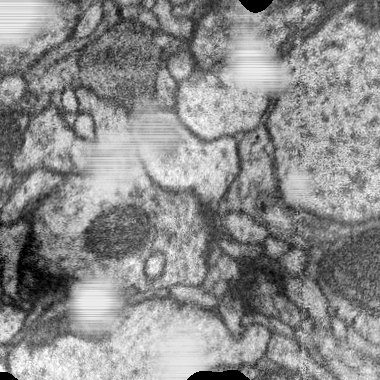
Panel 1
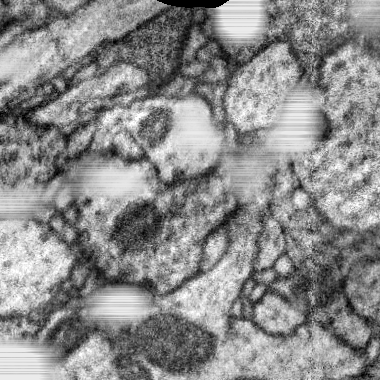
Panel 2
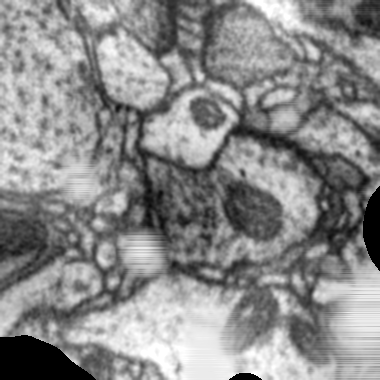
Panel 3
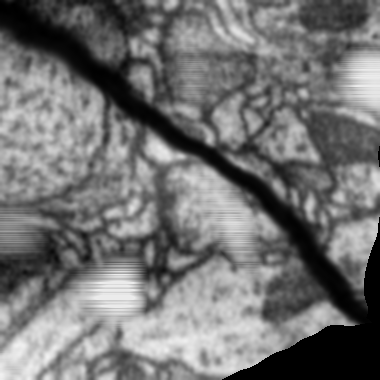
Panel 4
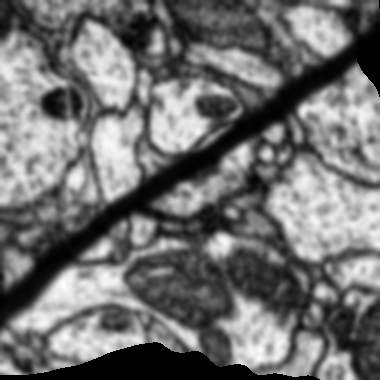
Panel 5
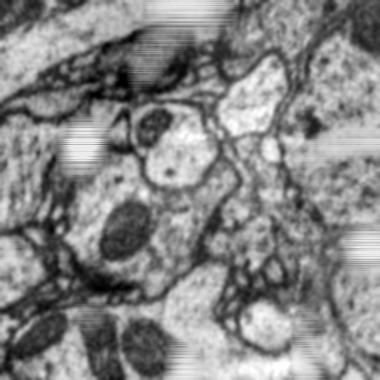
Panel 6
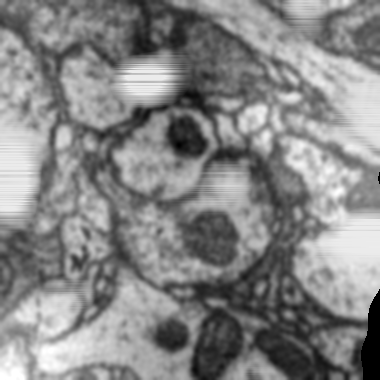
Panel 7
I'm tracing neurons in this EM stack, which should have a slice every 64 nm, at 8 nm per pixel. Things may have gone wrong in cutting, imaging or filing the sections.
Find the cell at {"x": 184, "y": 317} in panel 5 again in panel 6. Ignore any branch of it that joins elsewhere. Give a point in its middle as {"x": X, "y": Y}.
{"x": 136, "y": 358}

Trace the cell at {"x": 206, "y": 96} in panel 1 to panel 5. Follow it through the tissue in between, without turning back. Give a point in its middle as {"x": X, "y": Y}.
{"x": 110, "y": 67}

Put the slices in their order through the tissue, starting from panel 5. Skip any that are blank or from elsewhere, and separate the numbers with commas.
5, 2, 6, 7, 3, 4, 1

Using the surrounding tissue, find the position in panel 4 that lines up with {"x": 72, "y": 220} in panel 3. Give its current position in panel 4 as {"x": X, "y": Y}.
{"x": 76, "y": 226}

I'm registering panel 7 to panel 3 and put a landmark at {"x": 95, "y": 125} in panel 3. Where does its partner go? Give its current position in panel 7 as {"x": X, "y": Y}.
{"x": 51, "y": 141}

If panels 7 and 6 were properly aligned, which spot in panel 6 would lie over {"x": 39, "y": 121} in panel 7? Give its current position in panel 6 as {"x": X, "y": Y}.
{"x": 294, "y": 141}

